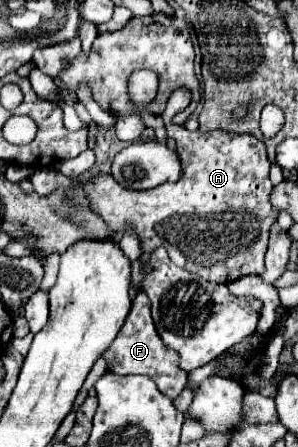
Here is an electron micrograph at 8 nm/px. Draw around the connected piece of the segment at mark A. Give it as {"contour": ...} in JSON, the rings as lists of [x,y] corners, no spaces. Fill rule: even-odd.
{"contour":[[[180,88],[173,92],[162,114],[166,133],[176,142],[177,153],[183,164],[183,174],[175,184],[163,184],[151,190],[127,190],[121,188],[109,174],[95,174],[89,182],[75,182],[55,170],[39,168],[31,176],[31,184],[39,196],[47,196],[57,188],[85,188],[85,196],[89,200],[89,208],[99,214],[109,230],[115,234],[123,234],[127,228],[133,228],[141,242],[141,256],[133,262],[131,268],[143,268],[149,260],[149,254],[165,246],[171,254],[171,260],[177,262],[177,266],[189,270],[191,274],[197,274],[201,278],[209,278],[209,282],[221,282],[229,284],[245,274],[261,274],[263,272],[263,256],[267,250],[269,240],[269,226],[277,222],[277,210],[271,208],[267,202],[267,194],[271,192],[273,184],[269,180],[269,166],[265,144],[253,134],[233,134],[225,130],[211,130],[211,132],[189,132],[184,125],[176,125],[171,122],[172,117],[184,110],[191,101],[191,93],[186,88]]]}

